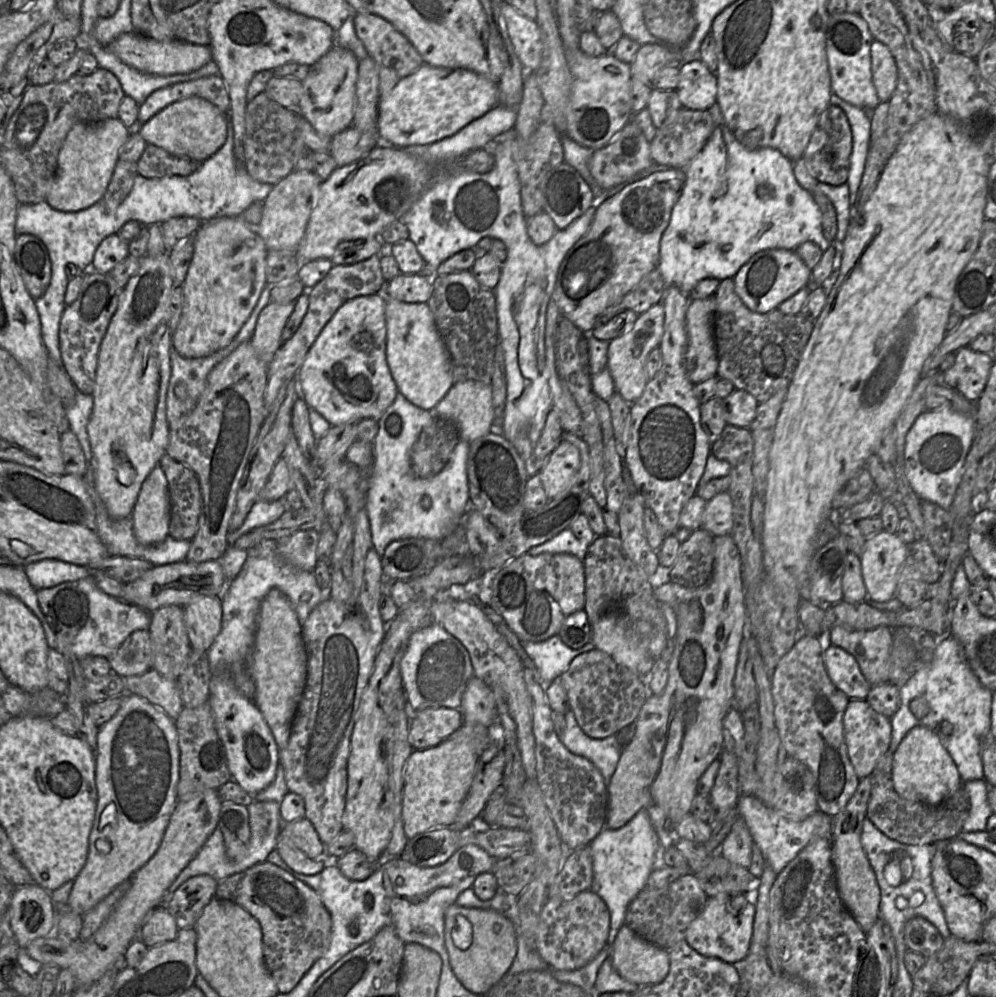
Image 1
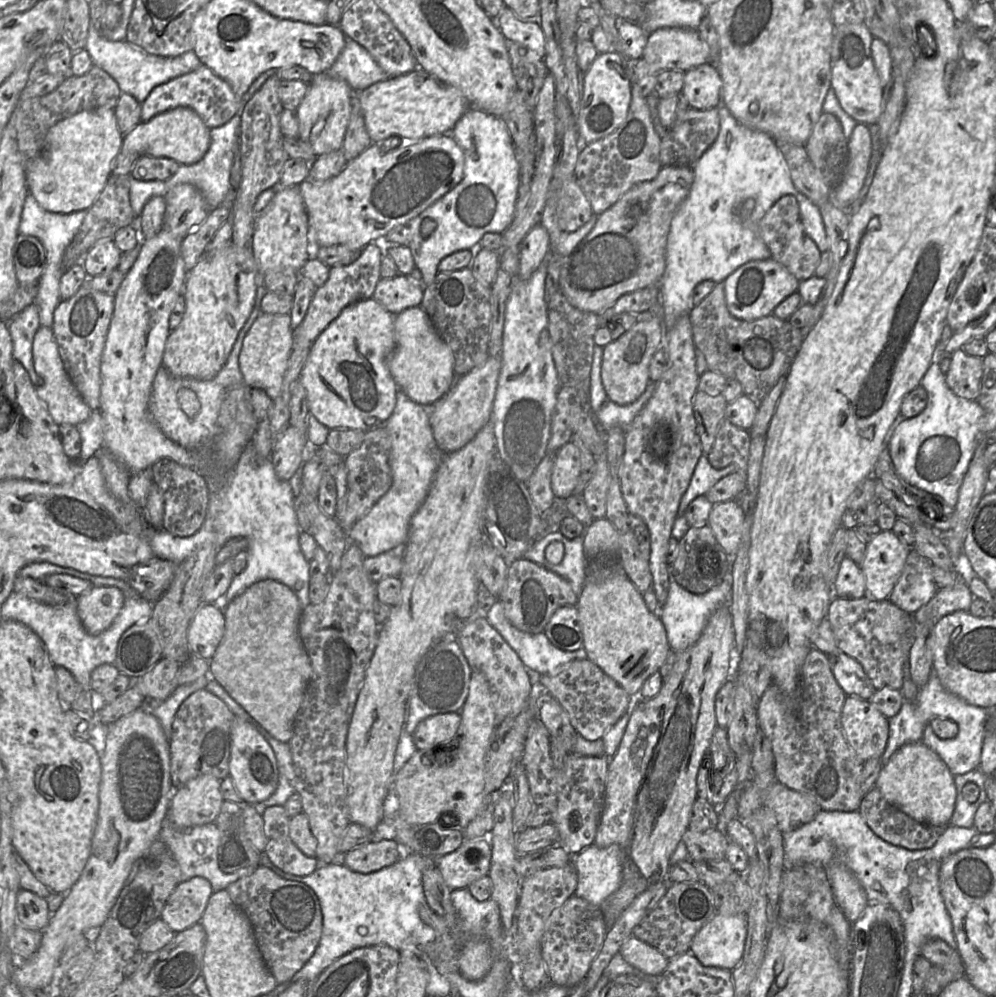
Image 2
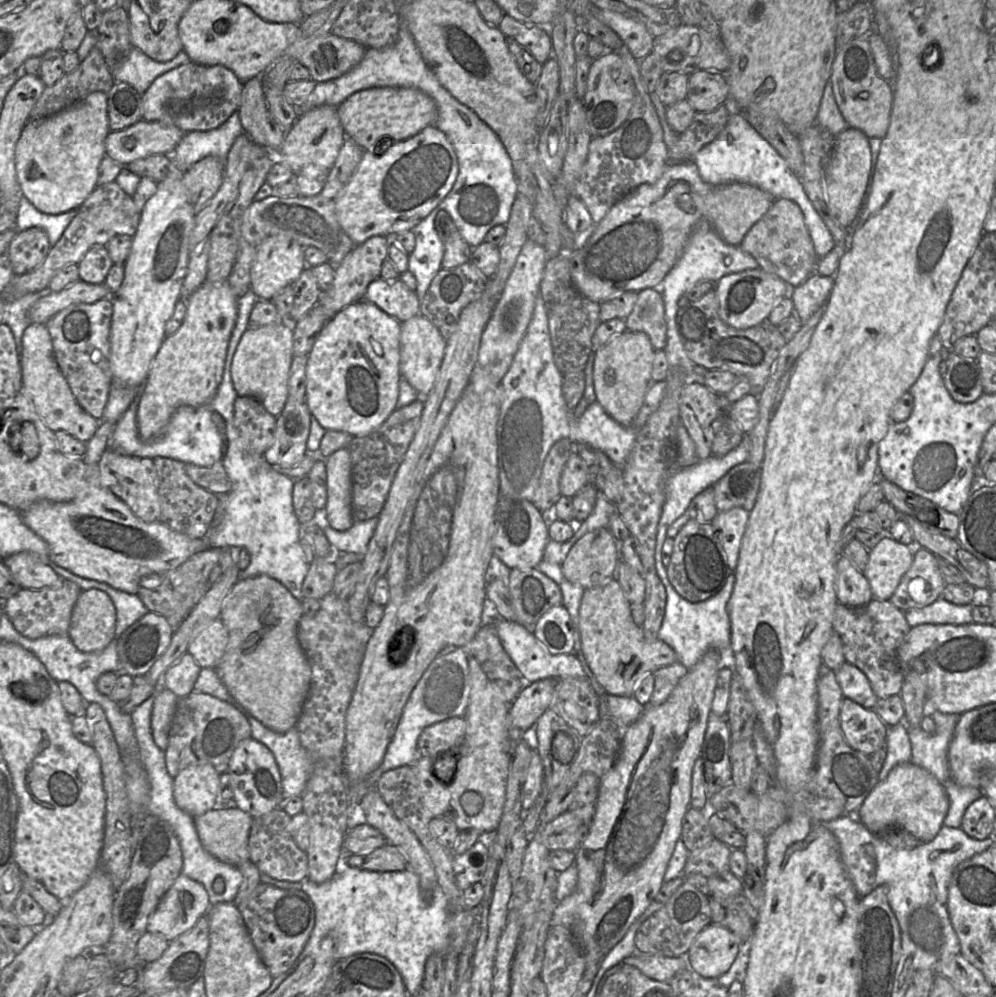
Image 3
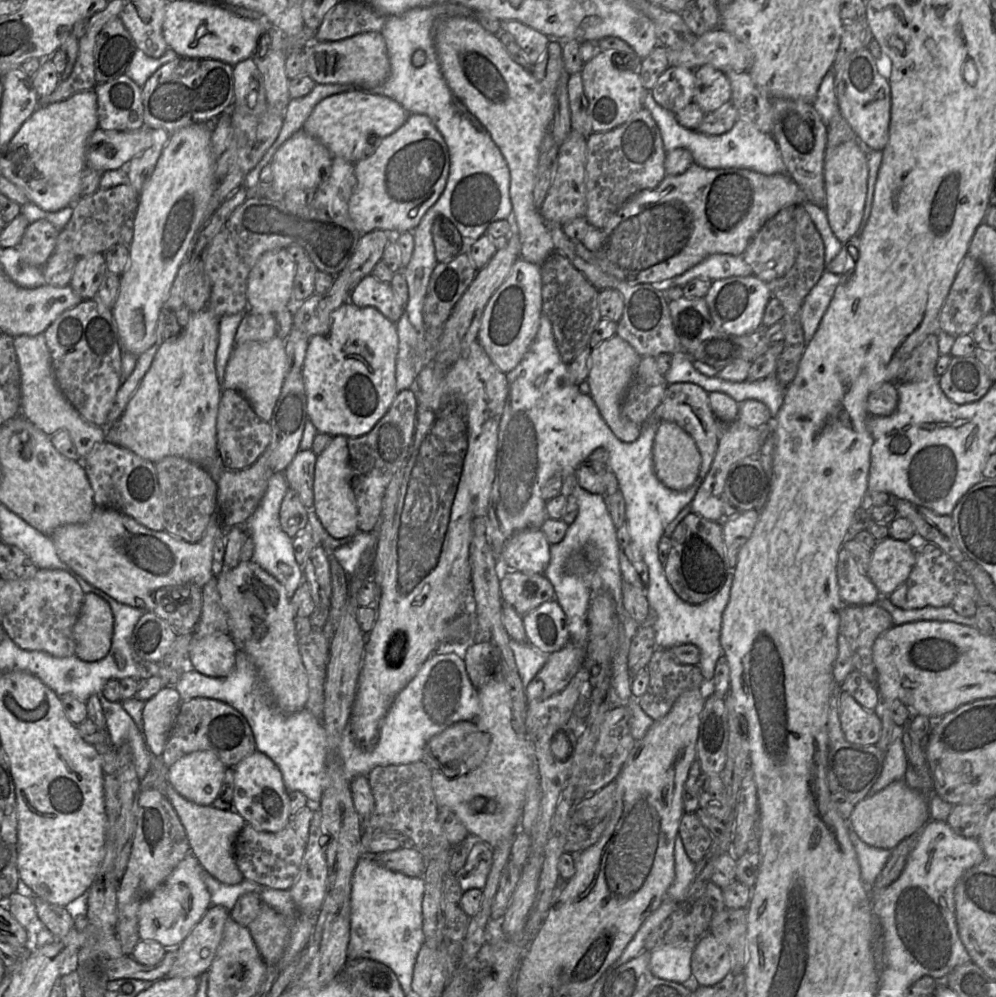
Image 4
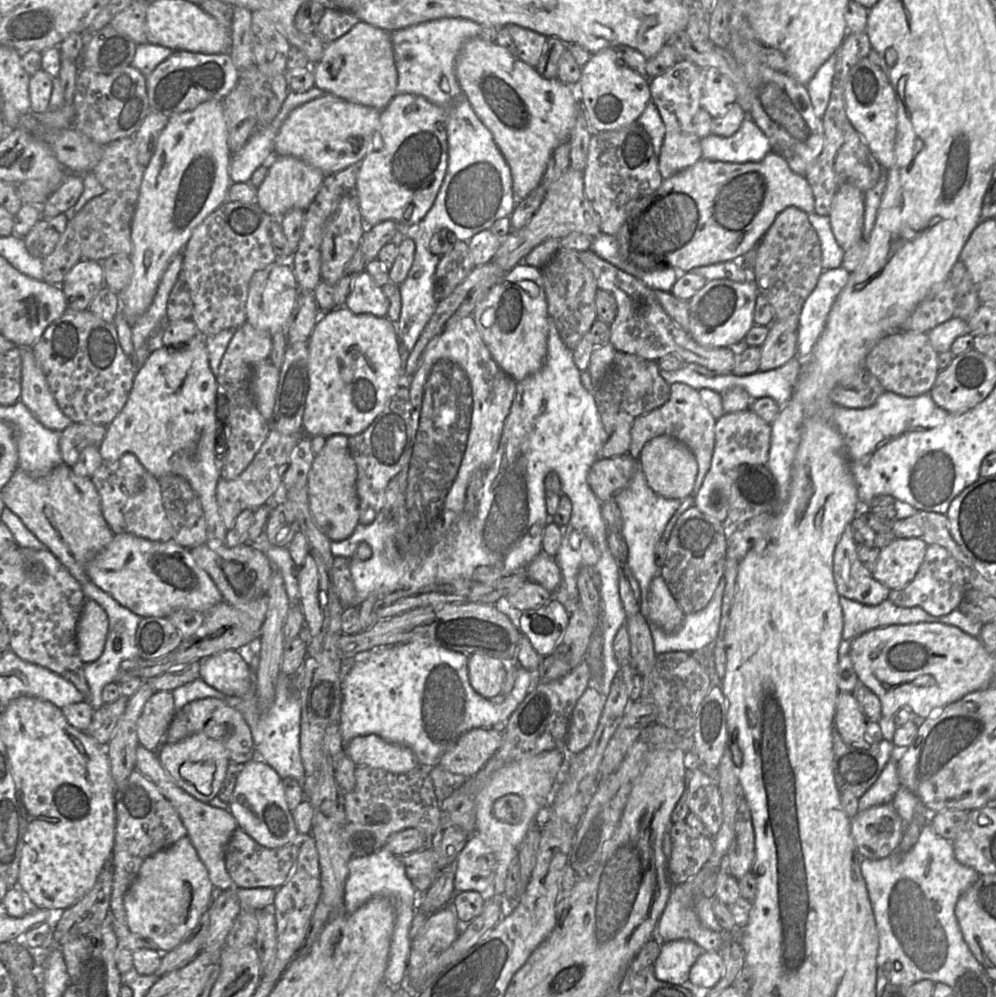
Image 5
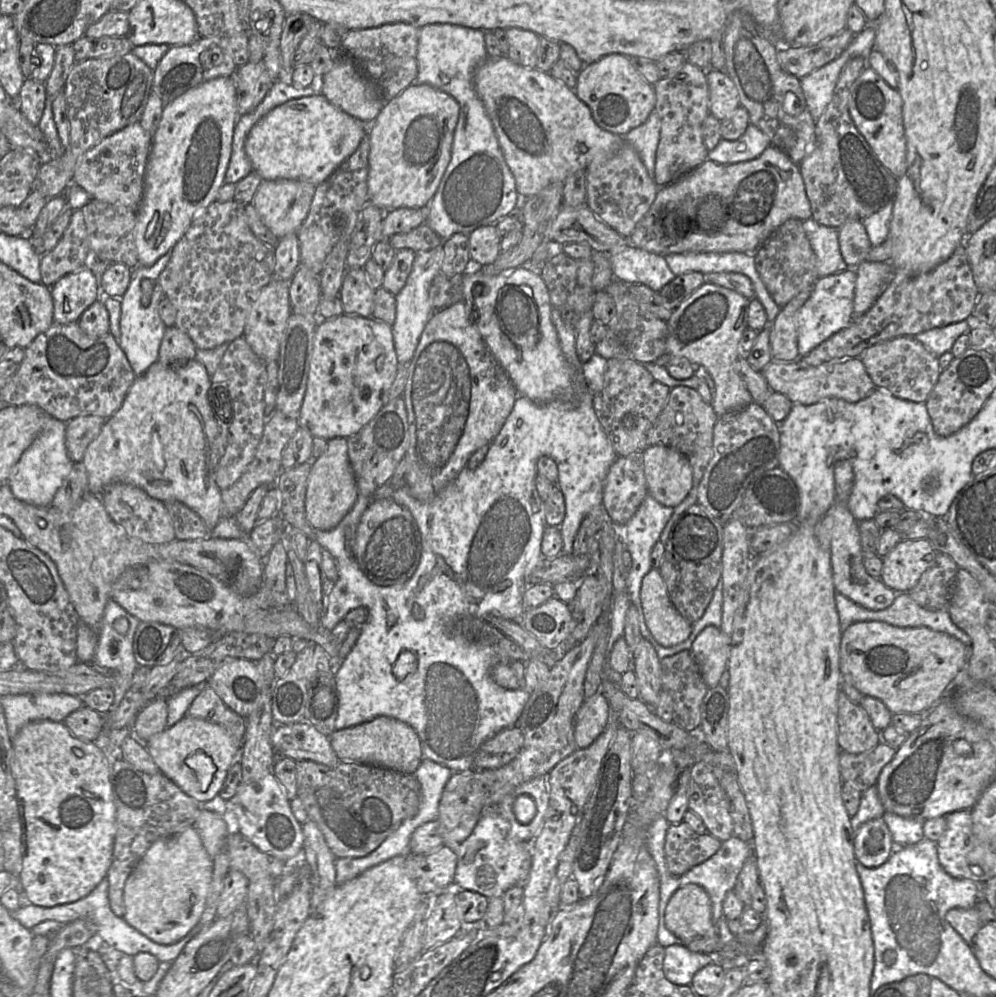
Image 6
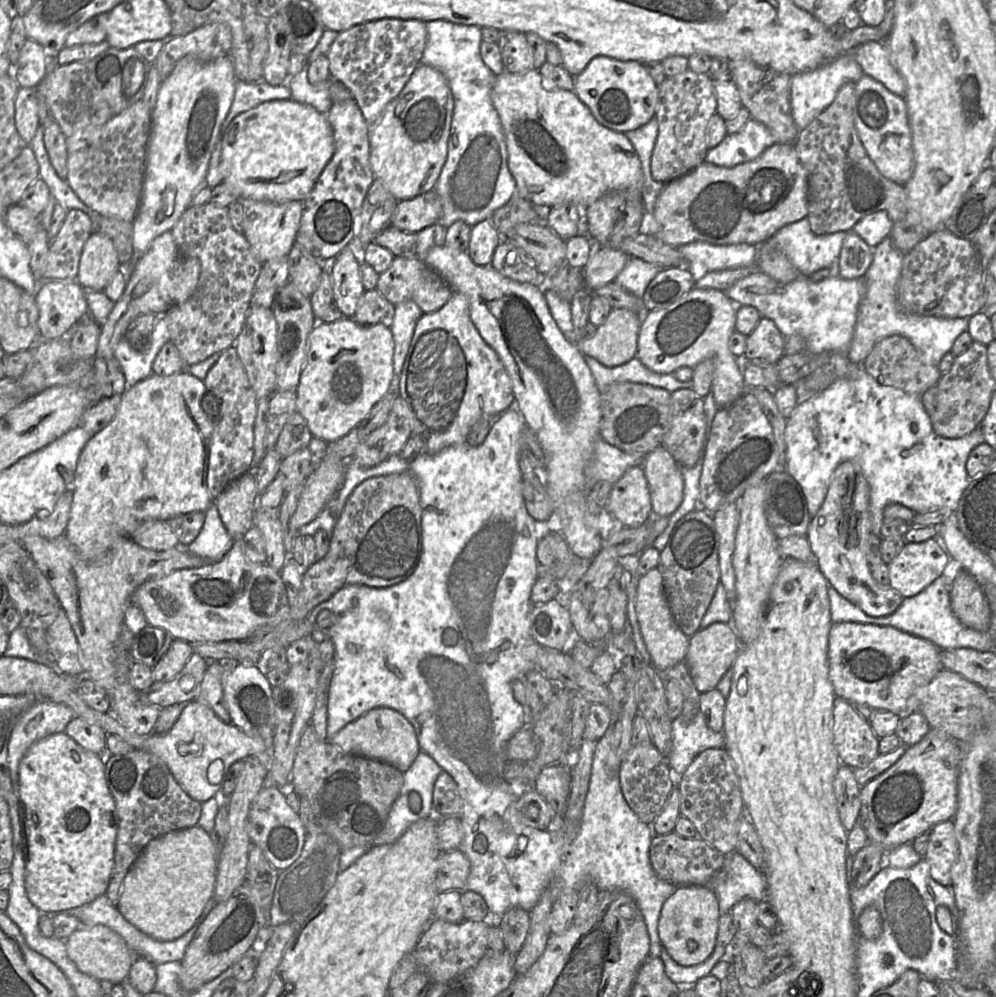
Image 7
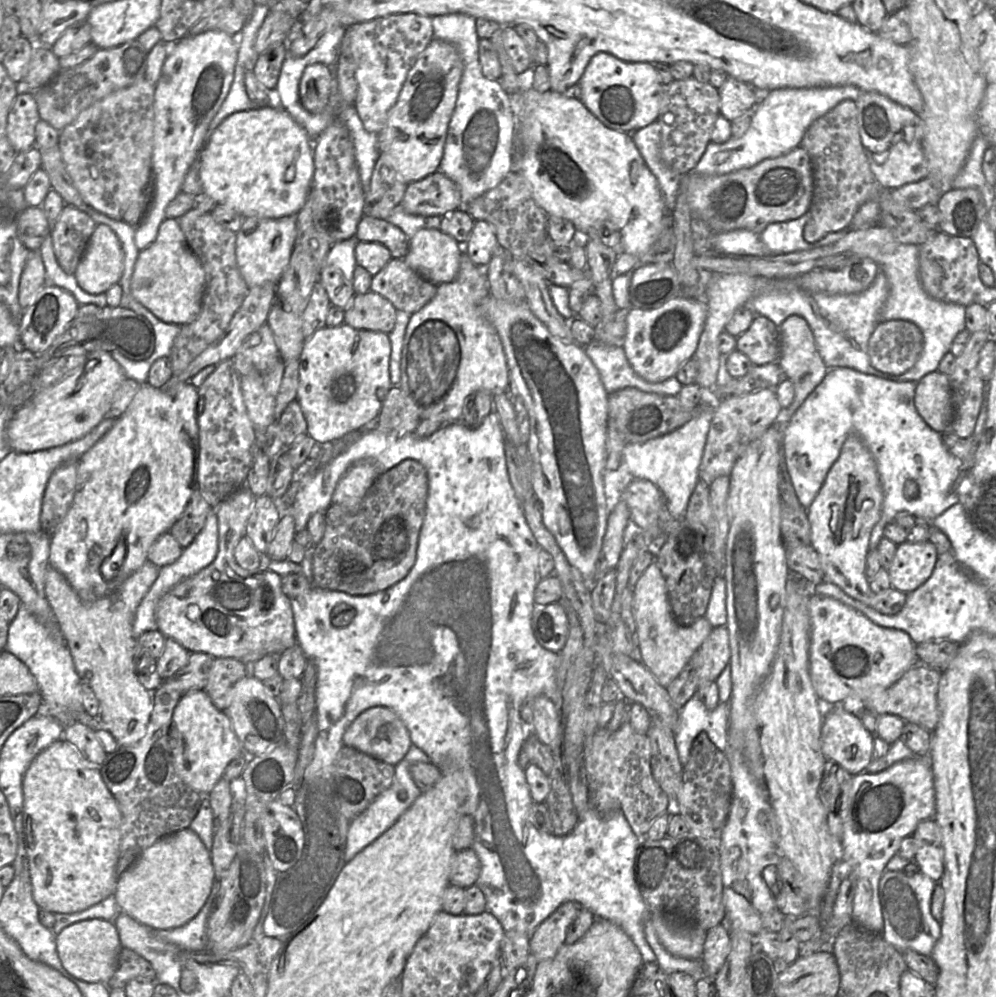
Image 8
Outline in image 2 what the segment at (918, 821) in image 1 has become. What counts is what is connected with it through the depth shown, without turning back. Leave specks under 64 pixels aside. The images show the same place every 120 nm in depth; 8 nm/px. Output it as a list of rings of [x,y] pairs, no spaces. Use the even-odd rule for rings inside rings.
[[[871,789],[862,799],[859,812],[870,829],[884,841],[909,850],[931,848],[942,835],[946,826],[932,826],[920,823],[904,813],[898,807],[890,804],[880,790]]]

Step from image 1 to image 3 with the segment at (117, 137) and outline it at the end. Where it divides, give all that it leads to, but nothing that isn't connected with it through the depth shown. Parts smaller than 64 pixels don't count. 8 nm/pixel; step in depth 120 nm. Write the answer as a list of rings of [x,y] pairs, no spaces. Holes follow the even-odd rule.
[[[101,91],[89,94],[56,114],[29,120],[15,148],[16,175],[23,197],[27,198],[36,209],[49,215],[78,210],[97,187],[98,167],[106,156],[105,140],[109,133],[107,94]]]

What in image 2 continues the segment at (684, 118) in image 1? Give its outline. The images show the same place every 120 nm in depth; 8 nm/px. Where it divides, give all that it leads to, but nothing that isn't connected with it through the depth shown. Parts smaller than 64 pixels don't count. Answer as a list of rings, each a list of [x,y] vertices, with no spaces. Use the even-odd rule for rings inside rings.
[[[689,107],[680,121],[661,138],[662,166],[694,165],[714,143],[720,129],[718,107],[699,110]]]

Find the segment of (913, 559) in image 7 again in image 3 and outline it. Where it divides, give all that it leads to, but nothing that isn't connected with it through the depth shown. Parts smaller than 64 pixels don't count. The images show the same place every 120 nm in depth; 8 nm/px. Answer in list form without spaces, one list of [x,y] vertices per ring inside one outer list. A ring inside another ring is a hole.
[[[888,532],[869,550],[863,571],[870,584],[873,598],[889,600],[902,577],[913,562],[913,552],[908,546],[894,540]]]

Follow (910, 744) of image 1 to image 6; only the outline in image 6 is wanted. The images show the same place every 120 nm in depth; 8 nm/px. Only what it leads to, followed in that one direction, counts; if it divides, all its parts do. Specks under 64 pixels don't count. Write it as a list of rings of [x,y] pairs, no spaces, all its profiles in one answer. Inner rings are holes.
[[[883,816],[865,822],[854,833],[856,860],[868,868],[885,863],[893,851],[894,841]]]

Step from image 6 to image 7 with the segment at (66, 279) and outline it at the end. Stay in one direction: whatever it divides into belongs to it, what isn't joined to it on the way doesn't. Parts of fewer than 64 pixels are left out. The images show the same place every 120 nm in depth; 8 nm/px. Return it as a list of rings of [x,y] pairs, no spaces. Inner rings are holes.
[[[43,281],[35,293],[39,339],[68,336],[89,315],[86,290],[76,281]]]

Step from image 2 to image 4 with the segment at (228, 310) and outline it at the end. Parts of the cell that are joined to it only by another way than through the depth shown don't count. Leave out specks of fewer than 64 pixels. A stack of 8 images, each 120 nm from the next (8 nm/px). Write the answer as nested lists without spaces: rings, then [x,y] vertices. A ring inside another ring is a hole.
[[[207,308],[192,313],[187,326],[178,336],[163,340],[138,389],[113,424],[114,444],[153,463],[167,456],[181,457],[201,467],[204,467],[205,462],[212,462],[218,456],[216,419],[221,396],[221,385],[215,368],[218,342],[219,317]]]

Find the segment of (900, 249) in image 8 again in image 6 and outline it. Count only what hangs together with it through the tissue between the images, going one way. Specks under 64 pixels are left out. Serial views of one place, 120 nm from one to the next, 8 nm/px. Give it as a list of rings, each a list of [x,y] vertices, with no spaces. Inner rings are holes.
[[[863,261],[856,267],[853,317],[866,313],[892,279],[893,268],[887,262]],[[972,318],[952,323],[942,327],[936,327],[913,336],[922,343],[925,348],[936,357],[940,357],[951,348],[957,338],[963,333],[968,333],[972,324]]]

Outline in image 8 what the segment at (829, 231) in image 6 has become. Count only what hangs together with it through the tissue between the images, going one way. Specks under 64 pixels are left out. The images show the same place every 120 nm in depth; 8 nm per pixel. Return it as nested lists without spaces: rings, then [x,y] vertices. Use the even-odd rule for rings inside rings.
[[[809,211],[794,220],[771,223],[760,234],[760,238],[770,253],[787,254],[834,244],[847,233],[847,230],[830,232],[820,240],[809,243],[803,237],[804,226],[808,219]]]

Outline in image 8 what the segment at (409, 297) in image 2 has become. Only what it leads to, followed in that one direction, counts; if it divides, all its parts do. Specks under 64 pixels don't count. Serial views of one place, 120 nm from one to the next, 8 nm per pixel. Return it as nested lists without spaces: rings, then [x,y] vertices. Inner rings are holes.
[[[355,238],[332,244],[320,269],[319,281],[325,288],[331,305],[346,310],[356,295],[353,288],[357,266]]]

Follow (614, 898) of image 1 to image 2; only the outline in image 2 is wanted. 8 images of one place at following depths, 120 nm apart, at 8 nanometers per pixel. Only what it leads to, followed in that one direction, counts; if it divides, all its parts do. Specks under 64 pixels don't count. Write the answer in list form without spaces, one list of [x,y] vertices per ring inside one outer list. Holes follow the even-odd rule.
[[[592,844],[573,855],[571,864],[577,873],[574,895],[599,907],[621,883],[623,851],[616,844],[608,847]]]

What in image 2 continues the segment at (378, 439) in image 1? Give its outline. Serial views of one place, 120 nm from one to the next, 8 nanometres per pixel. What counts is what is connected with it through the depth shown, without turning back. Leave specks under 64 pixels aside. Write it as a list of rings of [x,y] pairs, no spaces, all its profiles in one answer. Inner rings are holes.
[[[403,390],[396,393],[396,405],[388,420],[383,424],[391,438],[389,464],[392,484],[372,508],[346,532],[350,542],[357,545],[365,557],[377,556],[408,538],[410,521],[427,497],[440,465],[443,453],[436,444],[429,421],[429,408],[411,400]]]

